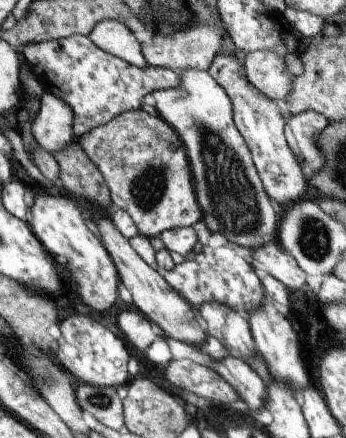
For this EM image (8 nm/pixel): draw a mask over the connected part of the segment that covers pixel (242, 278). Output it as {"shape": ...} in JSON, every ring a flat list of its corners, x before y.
{"shape":[[138,234,130,239,130,243,133,250,145,260,145,263,149,264,153,270,157,270,165,278,165,281,179,295,183,294,191,305,200,305,201,307,204,303,224,303,239,315,247,318,248,312,258,309,265,299,263,286,255,275,254,268,249,264,249,260,244,260,231,248,203,246,203,251,196,255,193,260,186,260,183,264,177,264,168,271,159,267,150,238]]}

